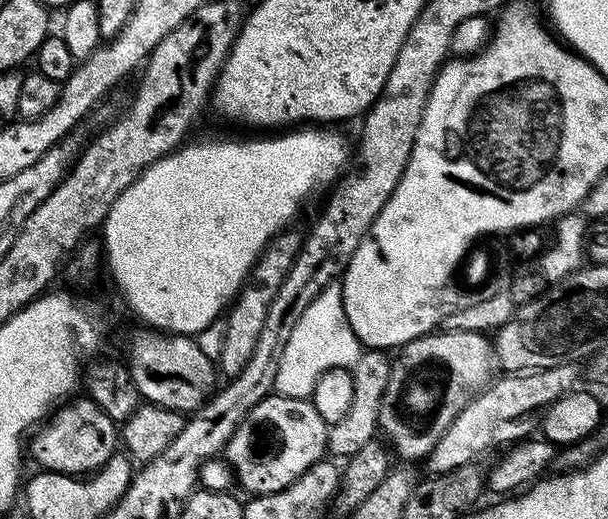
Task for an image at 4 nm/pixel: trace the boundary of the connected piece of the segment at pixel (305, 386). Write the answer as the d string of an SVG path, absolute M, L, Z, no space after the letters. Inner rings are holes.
M341 281L328 284L304 308L304 316L296 320L296 328L288 344L284 344L284 356L280 356L280 372L276 372L275 391L284 397L309 399L322 374L330 369L352 368L362 357L364 347L352 332L348 316L344 312L344 296Z

